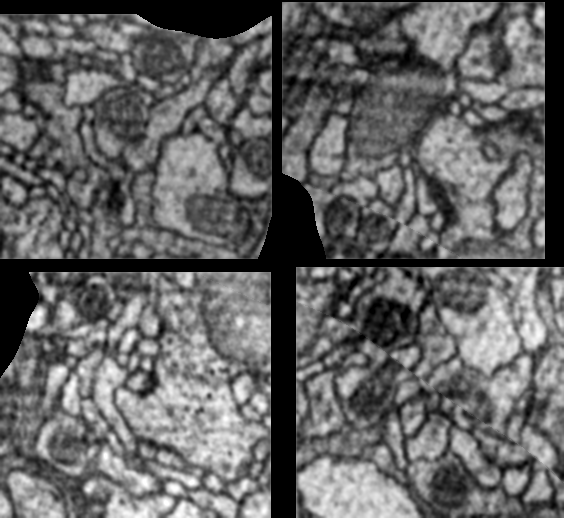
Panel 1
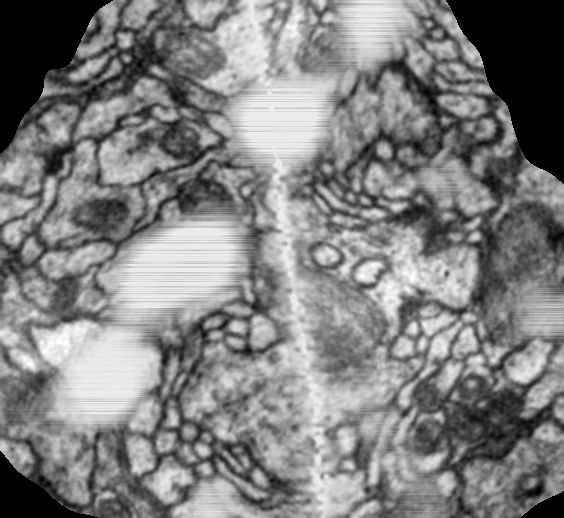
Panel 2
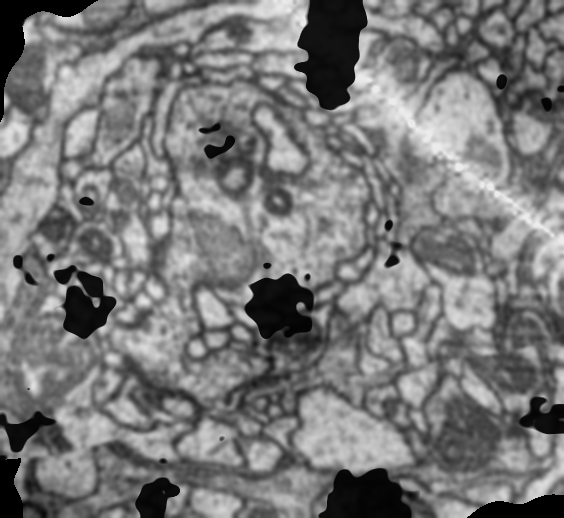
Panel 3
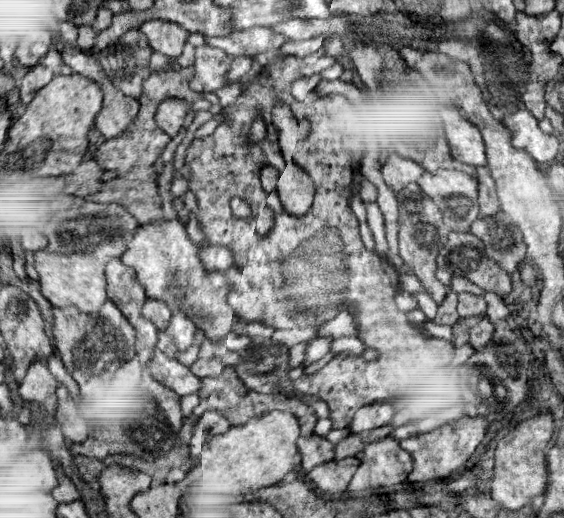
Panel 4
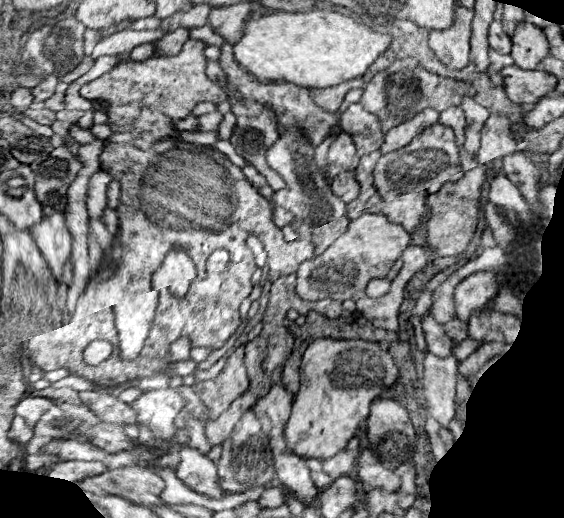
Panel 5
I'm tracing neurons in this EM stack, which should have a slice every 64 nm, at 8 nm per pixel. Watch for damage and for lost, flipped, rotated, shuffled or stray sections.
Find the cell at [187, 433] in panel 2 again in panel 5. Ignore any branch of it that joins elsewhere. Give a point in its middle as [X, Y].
[172, 43]

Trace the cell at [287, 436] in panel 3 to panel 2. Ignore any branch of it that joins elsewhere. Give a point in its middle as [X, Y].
[146, 414]

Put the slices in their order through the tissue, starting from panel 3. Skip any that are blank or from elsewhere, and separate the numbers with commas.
3, 4, 5, 1, 2

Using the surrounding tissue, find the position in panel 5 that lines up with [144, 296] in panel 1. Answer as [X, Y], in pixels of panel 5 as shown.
[77, 160]

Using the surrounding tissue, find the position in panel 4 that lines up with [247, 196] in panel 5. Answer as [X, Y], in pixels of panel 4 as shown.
[252, 308]

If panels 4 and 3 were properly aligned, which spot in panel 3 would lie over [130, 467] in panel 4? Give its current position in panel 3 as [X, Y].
[490, 481]

